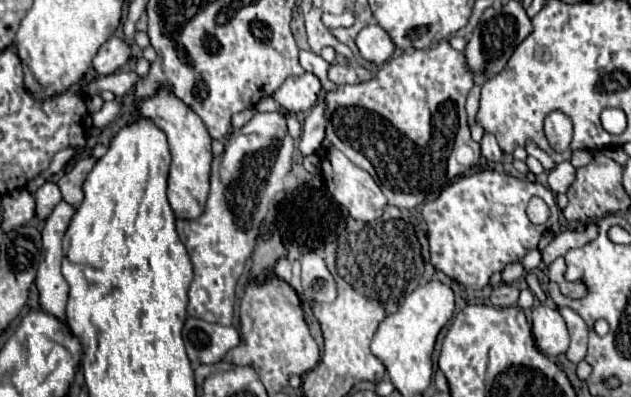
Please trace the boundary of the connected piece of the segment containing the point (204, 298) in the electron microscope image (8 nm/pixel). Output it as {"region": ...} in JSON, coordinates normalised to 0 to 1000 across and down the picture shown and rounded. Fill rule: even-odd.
{"region":[[[452,272],[439,282],[407,282],[395,312],[369,332],[357,358],[357,383],[338,398],[334,489],[322,544],[306,559],[281,554],[281,589],[296,625],[309,685],[296,766],[296,791],[306,801],[353,821],[369,816],[376,710],[404,625],[404,599],[423,539],[423,519],[445,479],[448,448],[461,423],[468,353],[458,343],[455,292],[458,282]]]}

